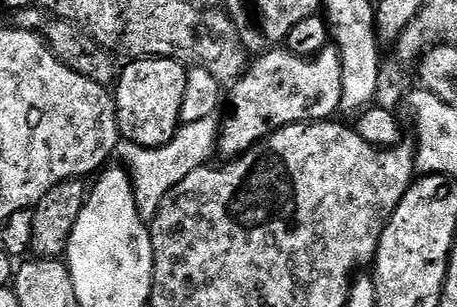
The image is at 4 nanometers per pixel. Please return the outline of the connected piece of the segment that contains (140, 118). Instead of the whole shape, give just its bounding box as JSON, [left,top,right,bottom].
[112,57,187,147]

